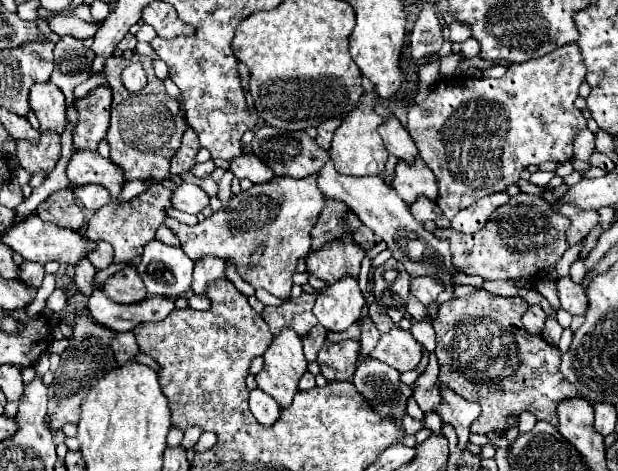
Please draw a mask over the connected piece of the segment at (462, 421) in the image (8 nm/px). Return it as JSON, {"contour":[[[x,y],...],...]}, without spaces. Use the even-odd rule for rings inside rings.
{"contour":[[[440,389],[442,393],[442,405],[438,407],[438,415],[444,423],[452,425],[458,435],[458,447],[466,449],[468,437],[470,437],[470,425],[480,415],[480,405],[466,401],[464,397],[456,395],[450,389]]]}

